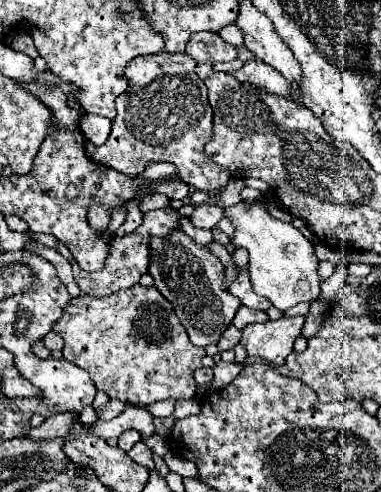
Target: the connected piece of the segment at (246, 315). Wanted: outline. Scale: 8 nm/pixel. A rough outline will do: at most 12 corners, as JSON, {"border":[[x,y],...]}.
{"border":[[242,306],[232,324],[238,330],[254,322],[268,322],[268,314]]}

